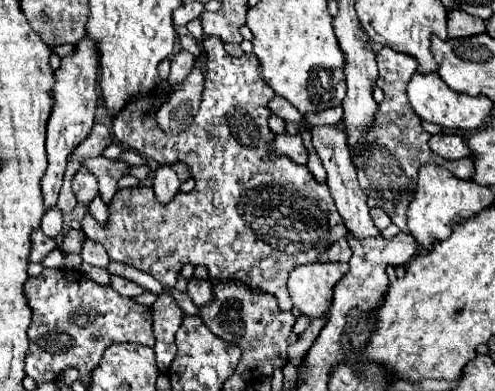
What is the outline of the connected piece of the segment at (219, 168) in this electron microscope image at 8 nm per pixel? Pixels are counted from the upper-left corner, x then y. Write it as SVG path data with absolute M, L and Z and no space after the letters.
M206 38L204 40L206 50L206 82L204 82L204 94L198 114L194 116L194 122L188 130L182 134L164 134L154 118L146 116L146 108L150 104L150 96L142 98L140 102L126 106L118 118L114 118L114 134L116 138L144 154L146 158L152 158L160 164L172 164L172 162L186 162L190 166L190 174L196 180L196 186L188 194L176 194L168 204L160 204L156 200L152 187L129 187L122 192L116 192L112 204L110 204L110 220L106 226L98 224L90 214L82 220L84 234L94 241L100 242L108 256L116 262L130 264L156 280L160 280L166 288L166 292L160 295L158 302L152 306L154 314L154 334L156 334L156 362L160 372L166 372L170 362L176 354L174 334L182 322L184 311L170 295L169 290L176 284L176 274L184 264L202 264L210 270L210 282L216 280L228 280L236 278L242 280L250 288L260 288L264 292L270 292L276 296L282 310L292 310L292 302L286 290L286 280L290 270L294 270L300 264L316 262L322 252L326 252L336 240L348 234L344 222L340 220L340 214L334 206L334 200L330 196L330 190L324 182L318 182L306 166L298 166L290 162L286 156L272 156L268 152L268 146L274 138L272 130L268 128L268 116L272 114L268 108L268 102L274 98L274 90L262 82L262 76L258 74L258 58L248 52L240 58L232 58L226 54L224 44L220 38Z

